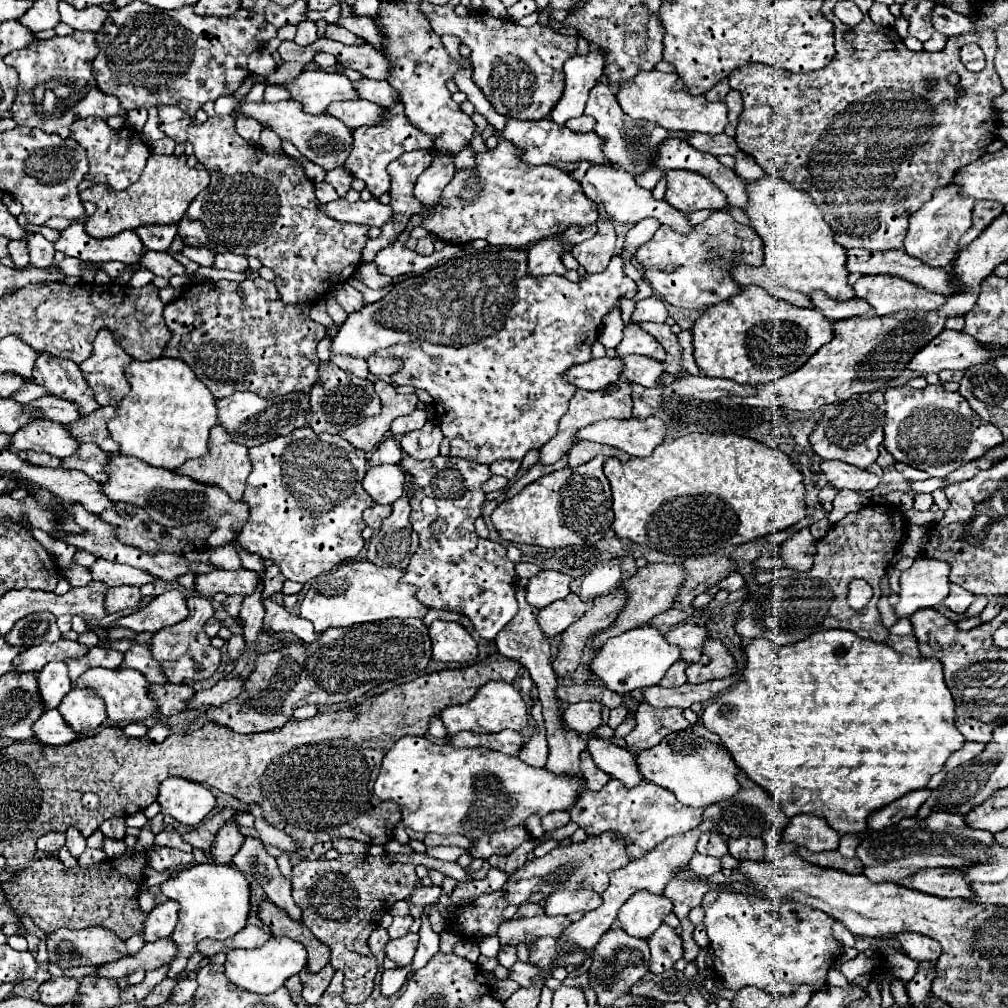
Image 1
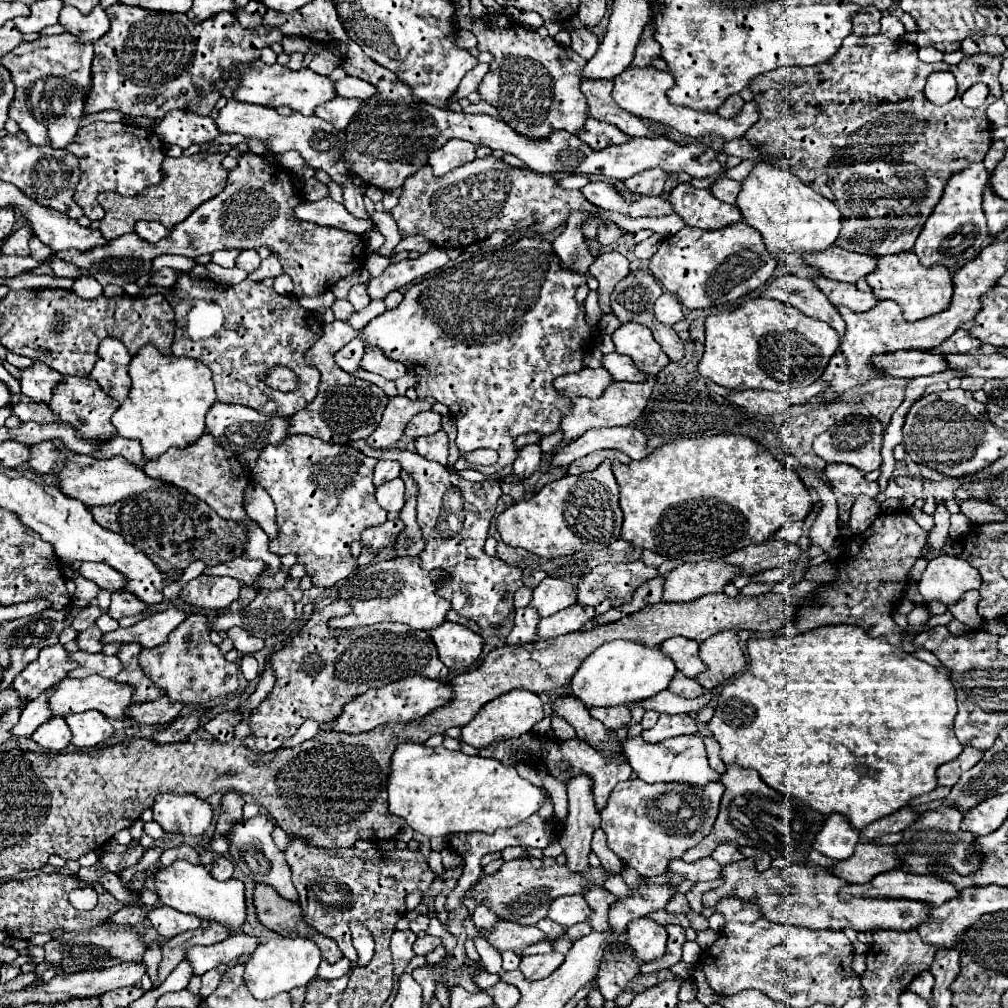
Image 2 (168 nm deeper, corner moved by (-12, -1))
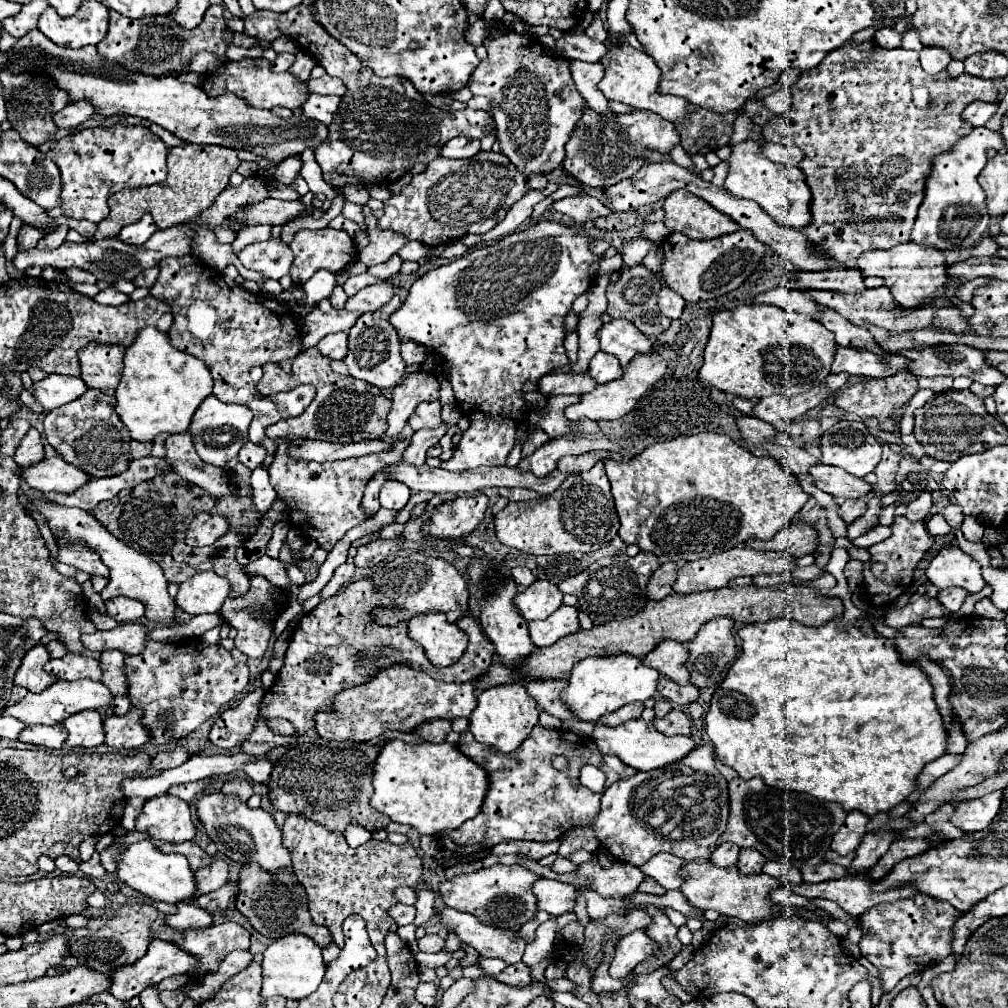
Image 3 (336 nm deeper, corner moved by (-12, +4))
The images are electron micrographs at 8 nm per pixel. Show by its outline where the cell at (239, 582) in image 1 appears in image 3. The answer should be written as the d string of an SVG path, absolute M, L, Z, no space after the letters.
M208 571L194 575L192 579L180 585L180 591L176 595L176 605L190 615L218 613L228 593L230 593L228 579Z

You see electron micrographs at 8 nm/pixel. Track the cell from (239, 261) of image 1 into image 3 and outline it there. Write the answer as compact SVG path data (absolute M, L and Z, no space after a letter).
M270 237L264 243L252 243L238 253L240 263L246 269L258 271L270 279L282 279L288 275L294 255L280 237Z

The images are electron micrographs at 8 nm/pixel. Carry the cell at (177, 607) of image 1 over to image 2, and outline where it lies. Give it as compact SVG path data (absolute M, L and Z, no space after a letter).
M172 604L164 612L156 612L134 626L118 628L114 632L104 634L102 642L104 644L108 644L108 642L140 642L146 648L154 648L154 646L164 644L168 634L174 632L184 618L186 618L184 608L180 604Z

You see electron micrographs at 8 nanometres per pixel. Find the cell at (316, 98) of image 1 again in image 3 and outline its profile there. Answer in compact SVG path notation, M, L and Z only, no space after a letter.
M258 57L258 59L242 59L236 63L224 63L216 71L208 73L204 81L200 83L202 91L208 97L232 93L244 99L250 107L260 107L260 109L272 109L272 107L288 107L292 111L300 111L304 101L308 99L308 87L306 83L300 83L292 73L274 73L270 69L270 61Z

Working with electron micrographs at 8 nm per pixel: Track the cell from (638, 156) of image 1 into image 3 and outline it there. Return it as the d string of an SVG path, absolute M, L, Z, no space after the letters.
M570 61L570 73L576 83L578 93L594 111L610 111L608 99L598 89L600 79L604 77L604 67L600 63L584 63L584 61Z

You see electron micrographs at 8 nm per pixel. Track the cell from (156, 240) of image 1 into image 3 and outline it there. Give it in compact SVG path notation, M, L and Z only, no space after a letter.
M144 215L138 223L132 223L128 227L124 227L118 235L120 241L128 243L128 245L142 245L144 241L148 241L154 233L158 231L152 215Z

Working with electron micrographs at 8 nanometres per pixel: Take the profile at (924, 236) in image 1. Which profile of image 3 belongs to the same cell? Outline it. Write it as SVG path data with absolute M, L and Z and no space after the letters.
M974 127L972 133L958 139L950 151L932 159L932 173L924 185L924 201L910 235L912 243L932 245L944 251L948 265L970 257L970 249L986 235L990 221L986 211L986 195L976 177L986 165L986 149L1000 145L1002 137L998 133L986 127Z

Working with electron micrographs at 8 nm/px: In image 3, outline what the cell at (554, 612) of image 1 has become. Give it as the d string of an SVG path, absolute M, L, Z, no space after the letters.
M562 605L548 619L528 623L530 639L536 647L550 647L558 639L572 635L578 629L580 629L580 625L578 625L578 617L576 617L576 609L568 607L568 605Z

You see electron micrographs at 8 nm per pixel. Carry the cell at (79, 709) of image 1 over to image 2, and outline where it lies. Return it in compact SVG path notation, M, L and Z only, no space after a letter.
M96 710L72 714L66 718L66 724L72 730L72 744L78 748L92 748L114 732L110 720Z

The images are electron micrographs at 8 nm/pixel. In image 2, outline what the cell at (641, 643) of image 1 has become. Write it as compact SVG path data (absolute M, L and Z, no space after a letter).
M614 640L602 644L582 662L570 688L586 706L620 706L656 696L668 688L674 674L676 664L672 664L670 656L660 652L660 646L650 648L634 640Z

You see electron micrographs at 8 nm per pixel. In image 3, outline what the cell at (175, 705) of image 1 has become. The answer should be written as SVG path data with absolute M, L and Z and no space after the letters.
M132 707L124 717L108 715L104 721L106 745L114 749L138 749L150 741L148 729L140 723L142 711Z

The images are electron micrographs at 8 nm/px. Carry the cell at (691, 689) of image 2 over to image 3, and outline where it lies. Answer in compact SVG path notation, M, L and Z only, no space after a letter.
M664 675L658 679L658 687L656 689L658 689L658 693L662 697L666 697L668 701L672 701L676 705L682 705L682 707L690 705L700 695L700 691L694 685L690 685L690 683L688 685L676 685L668 677L664 677Z

